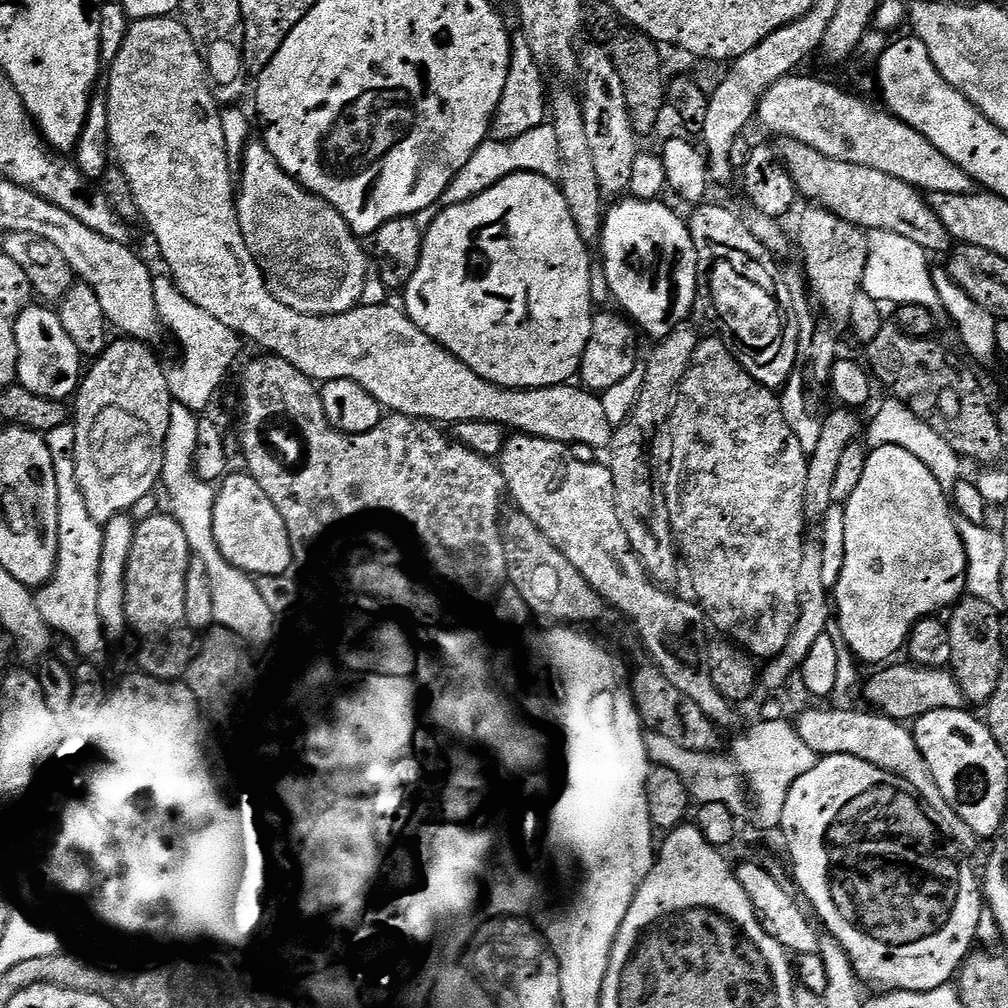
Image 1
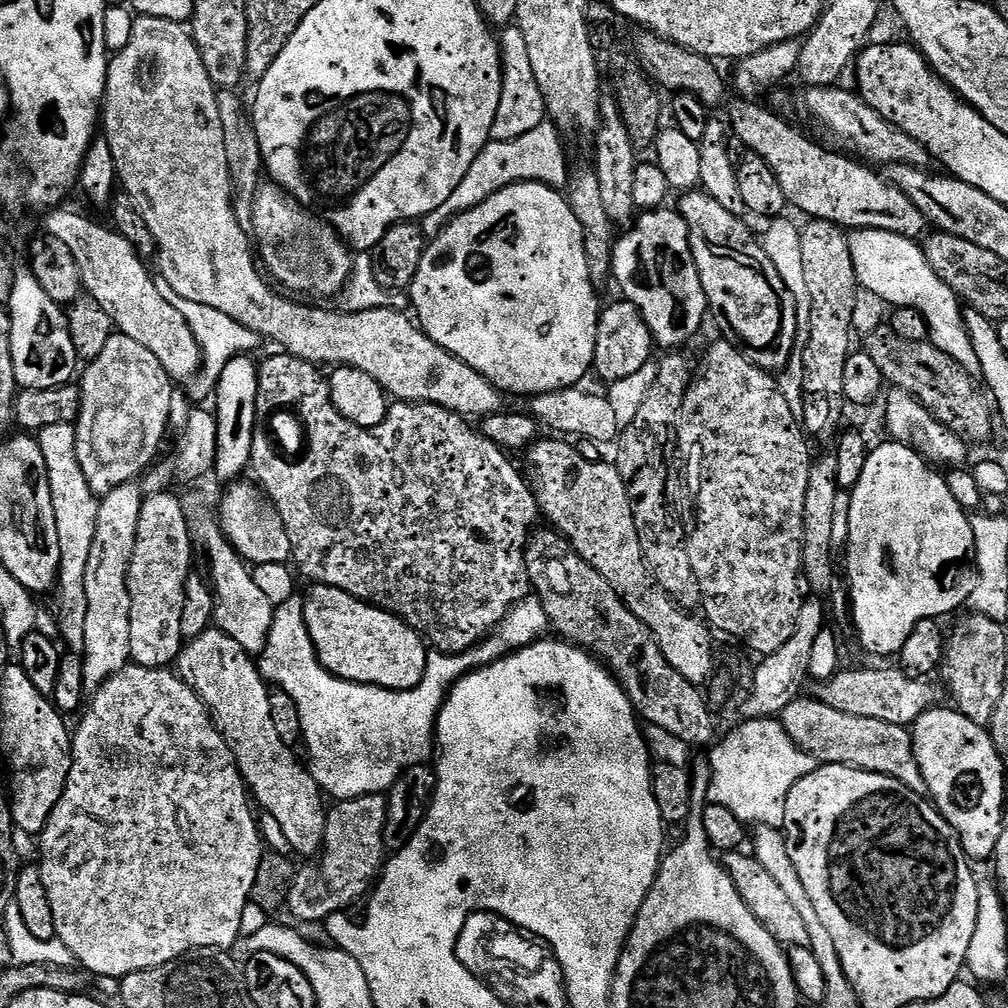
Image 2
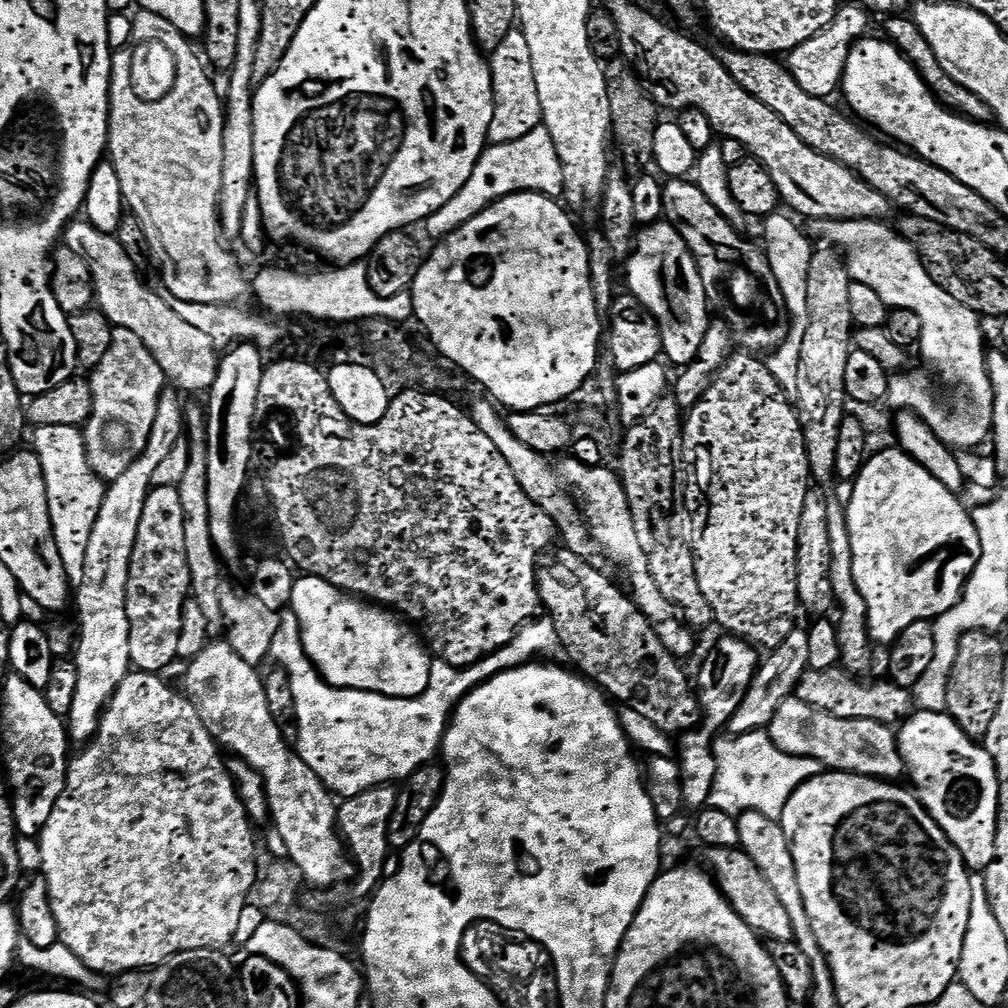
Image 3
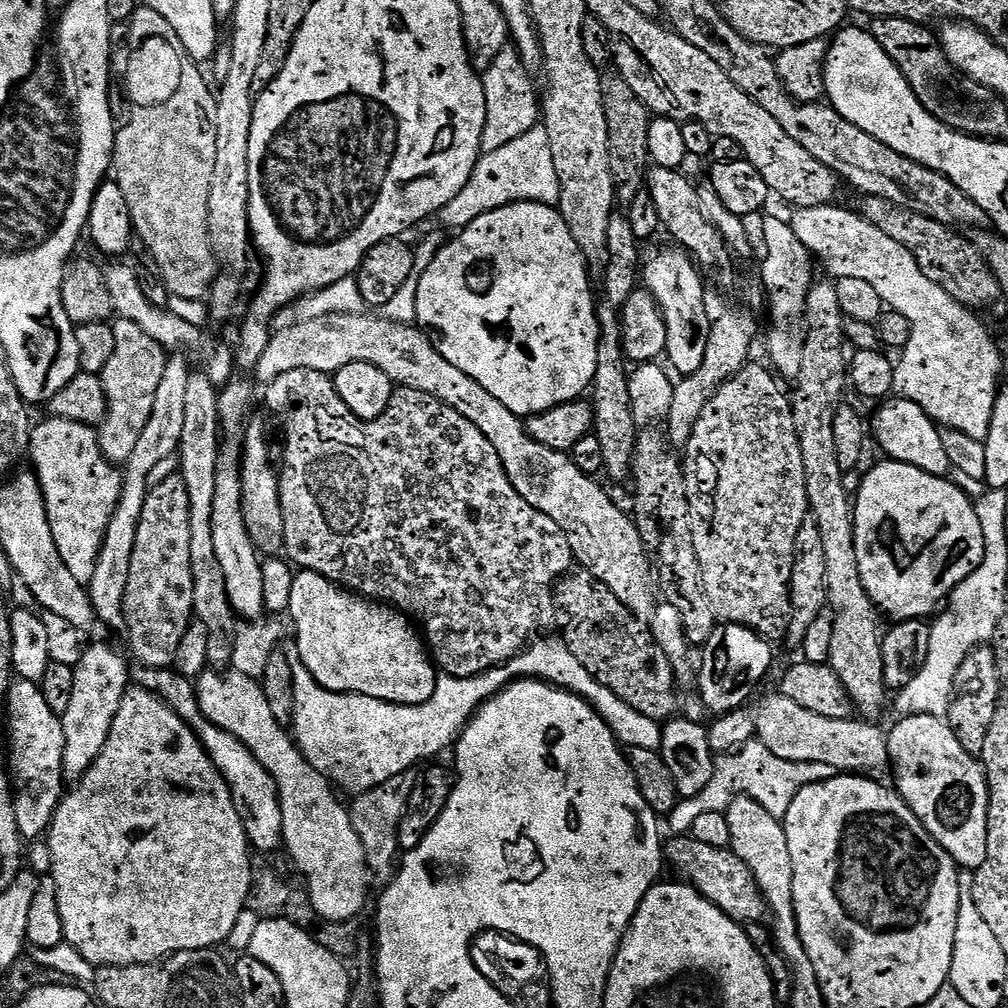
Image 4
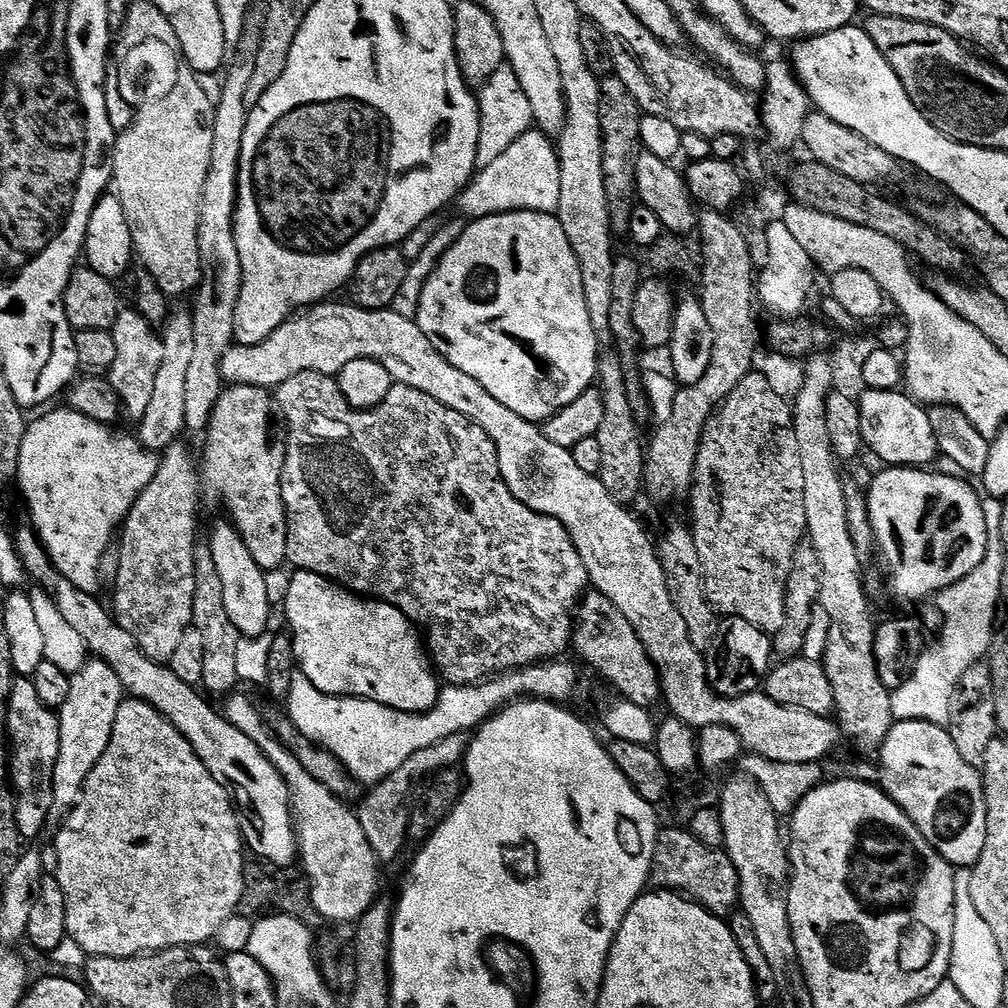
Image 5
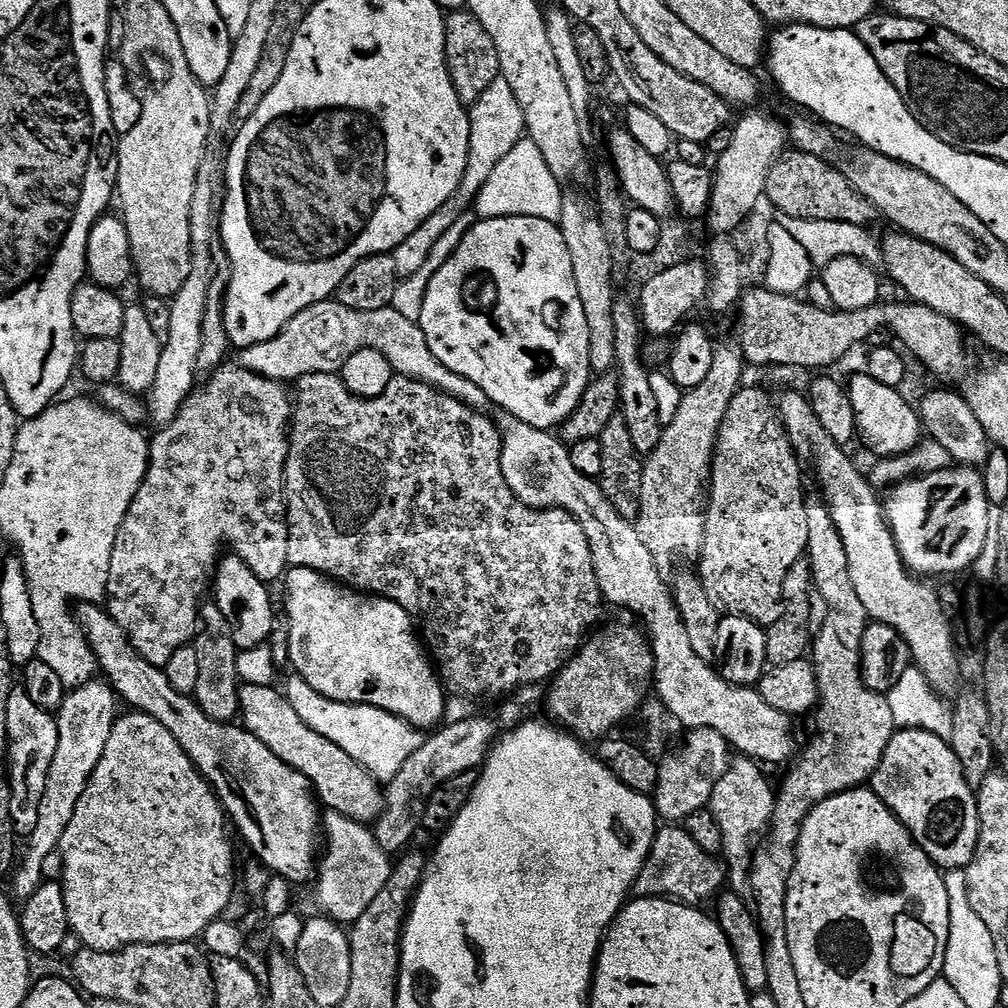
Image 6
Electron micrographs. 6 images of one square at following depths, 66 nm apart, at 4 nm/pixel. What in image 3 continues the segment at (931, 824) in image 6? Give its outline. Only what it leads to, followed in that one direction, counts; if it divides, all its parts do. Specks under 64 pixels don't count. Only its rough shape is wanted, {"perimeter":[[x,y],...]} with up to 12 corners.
{"perimeter":[[947,712],[898,728],[907,779],[972,870],[996,857],[994,758]]}

